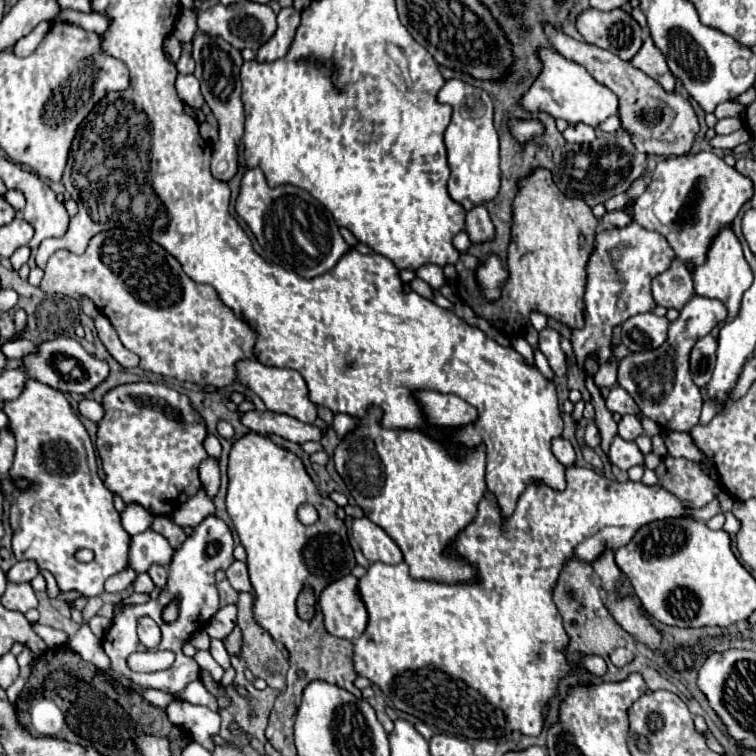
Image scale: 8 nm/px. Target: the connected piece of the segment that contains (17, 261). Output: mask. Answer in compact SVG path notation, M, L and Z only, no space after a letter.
M20 246L20 248L10 256L12 268L14 268L14 270L20 270L20 266L28 262L28 258L30 258L30 248L28 248L28 246Z

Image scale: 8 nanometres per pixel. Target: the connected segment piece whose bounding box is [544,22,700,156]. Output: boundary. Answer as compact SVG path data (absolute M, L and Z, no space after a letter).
M544 22L544 34L564 58L582 64L600 84L608 86L618 96L620 124L630 134L630 140L638 152L658 156L684 156L692 150L696 134L700 132L700 124L690 100L676 92L666 92L654 78L646 76L630 62L620 60L612 52L590 42L578 42L562 30L556 30L550 22Z

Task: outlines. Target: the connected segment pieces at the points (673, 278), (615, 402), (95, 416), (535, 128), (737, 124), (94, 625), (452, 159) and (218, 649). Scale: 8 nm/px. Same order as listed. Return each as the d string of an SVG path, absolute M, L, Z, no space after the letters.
M676 260L672 268L652 280L652 296L656 304L664 308L682 310L686 306L686 300L690 300L690 296L696 296L692 274L684 264L678 264Z
M614 386L610 390L610 394L606 398L606 406L608 406L610 412L618 412L618 414L634 414L636 416L640 414L638 406L632 400L632 396L620 386Z
M88 398L78 402L78 410L80 410L82 416L86 416L86 418L90 418L94 422L98 422L102 418L102 414L104 414L102 406L98 402L94 402L94 400L88 400Z
M510 120L510 130L520 142L524 142L524 140L534 140L534 136L542 132L542 126L532 120Z
M722 118L722 120L718 120L718 124L714 126L714 130L716 130L716 134L732 134L732 132L740 130L742 126L744 124L738 118Z
M94 616L94 618L90 618L88 626L90 626L90 630L92 630L98 638L102 638L102 636L106 634L106 628L110 626L110 620L104 618L104 616Z
M448 80L438 92L438 102L452 106L452 122L444 134L450 166L448 192L454 202L464 206L464 210L472 210L494 200L500 190L500 152L498 132L492 120L492 100L480 88L474 88L462 80Z
M212 640L210 654L212 654L212 658L214 658L214 660L224 668L224 670L230 668L230 654L226 652L226 648L224 648L224 644L222 644L220 640Z

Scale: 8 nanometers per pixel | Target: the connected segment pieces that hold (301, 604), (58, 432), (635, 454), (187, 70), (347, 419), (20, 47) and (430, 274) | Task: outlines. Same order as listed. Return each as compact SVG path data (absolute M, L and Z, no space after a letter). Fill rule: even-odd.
M306 586L306 588L300 592L298 600L296 600L298 616L300 616L302 620L310 620L310 618L314 616L314 604L316 604L314 592L312 592L312 588L310 588L310 586Z
M28 380L24 392L12 400L4 402L4 412L8 416L8 430L16 438L14 464L6 476L12 484L8 492L10 500L10 528L12 528L12 552L16 560L34 560L40 568L46 568L54 574L60 590L78 590L84 596L98 596L104 592L104 582L128 568L128 548L130 534L122 528L120 514L114 508L114 494L96 478L92 478L84 438L88 432L80 422L78 414L72 410L66 396L46 384ZM26 480L28 486L20 488L16 482ZM88 548L94 552L92 562L76 560L76 552Z
M620 436L614 438L608 458L620 470L630 470L632 466L644 466L644 454L636 446L636 442L626 442Z
M182 44L182 56L176 62L178 74L192 74L194 72L194 60L192 60L190 52L192 52L192 46L190 44Z
M336 414L332 426L334 426L338 438L344 438L348 432L352 432L358 426L358 422L352 416L348 416L348 414Z
M40 22L28 36L20 38L14 52L18 56L30 56L30 52L34 52L34 48L38 48L38 44L42 42L42 38L46 36L46 32L50 30L50 24L48 22Z
M424 264L422 268L416 270L416 276L422 278L424 282L428 282L434 290L438 290L442 284L448 282L448 278L444 276L444 270L440 266L436 266L436 264Z

